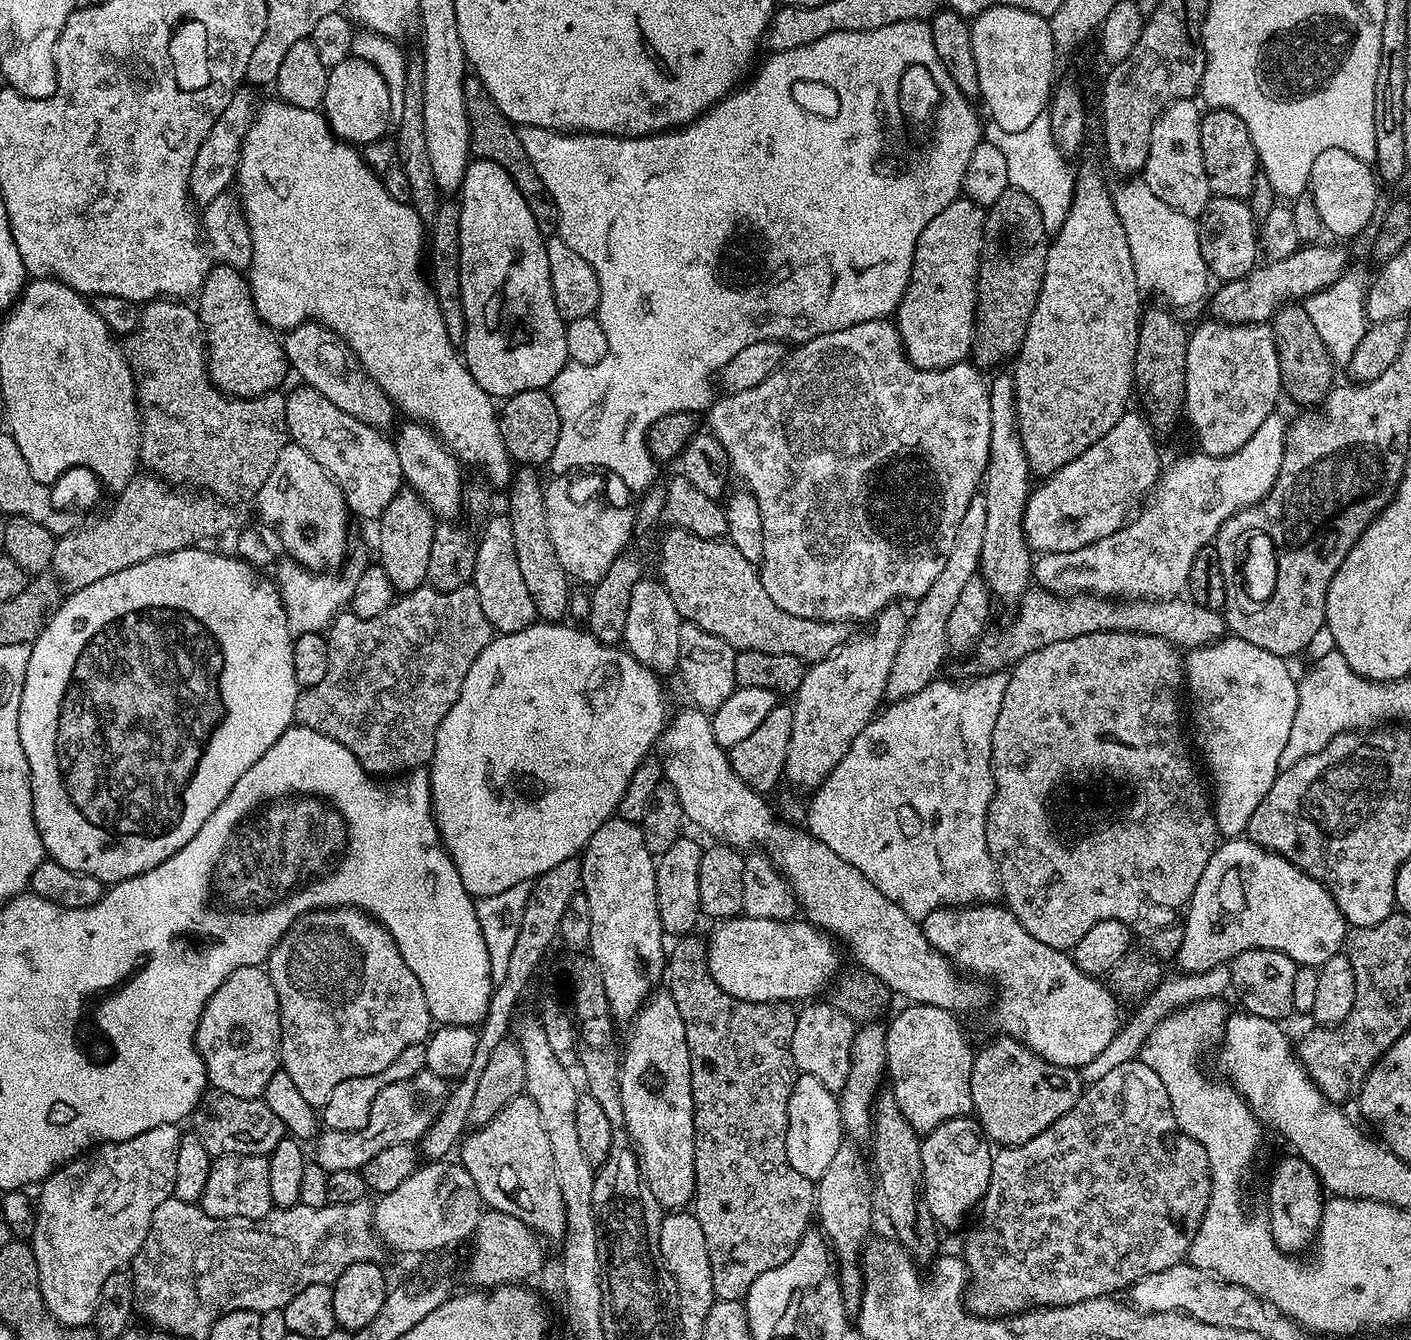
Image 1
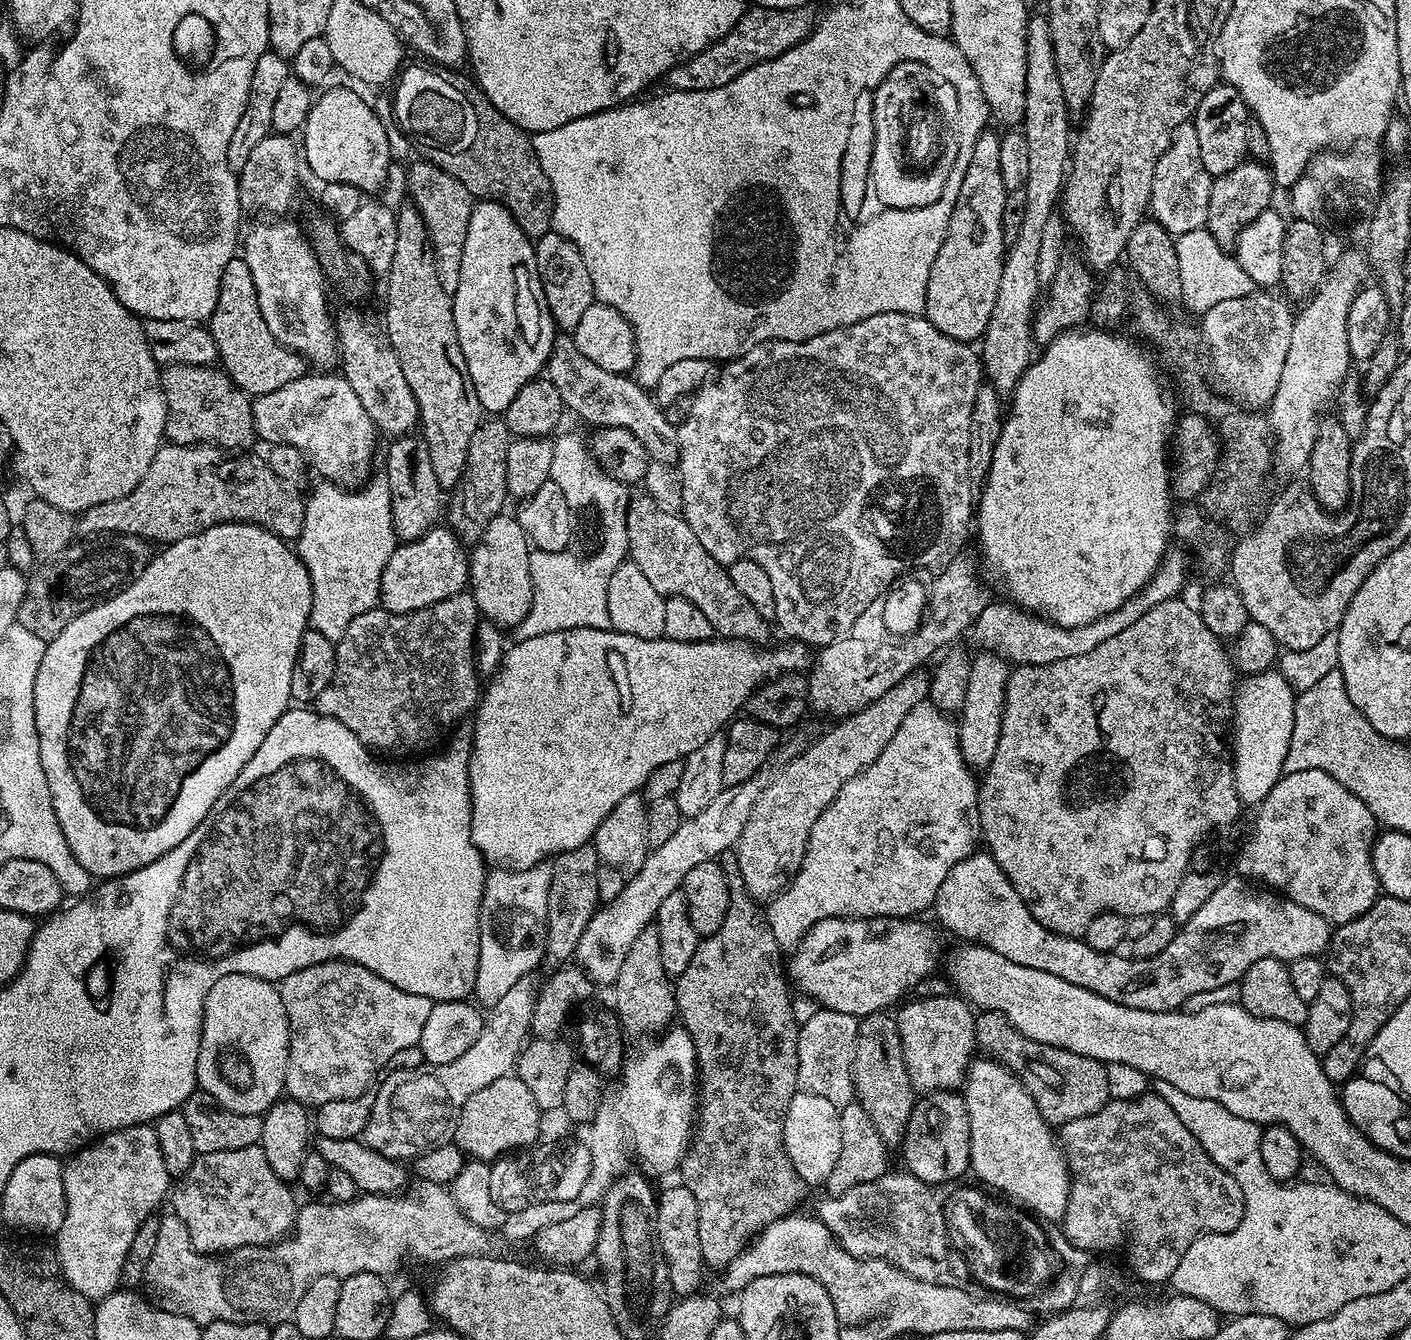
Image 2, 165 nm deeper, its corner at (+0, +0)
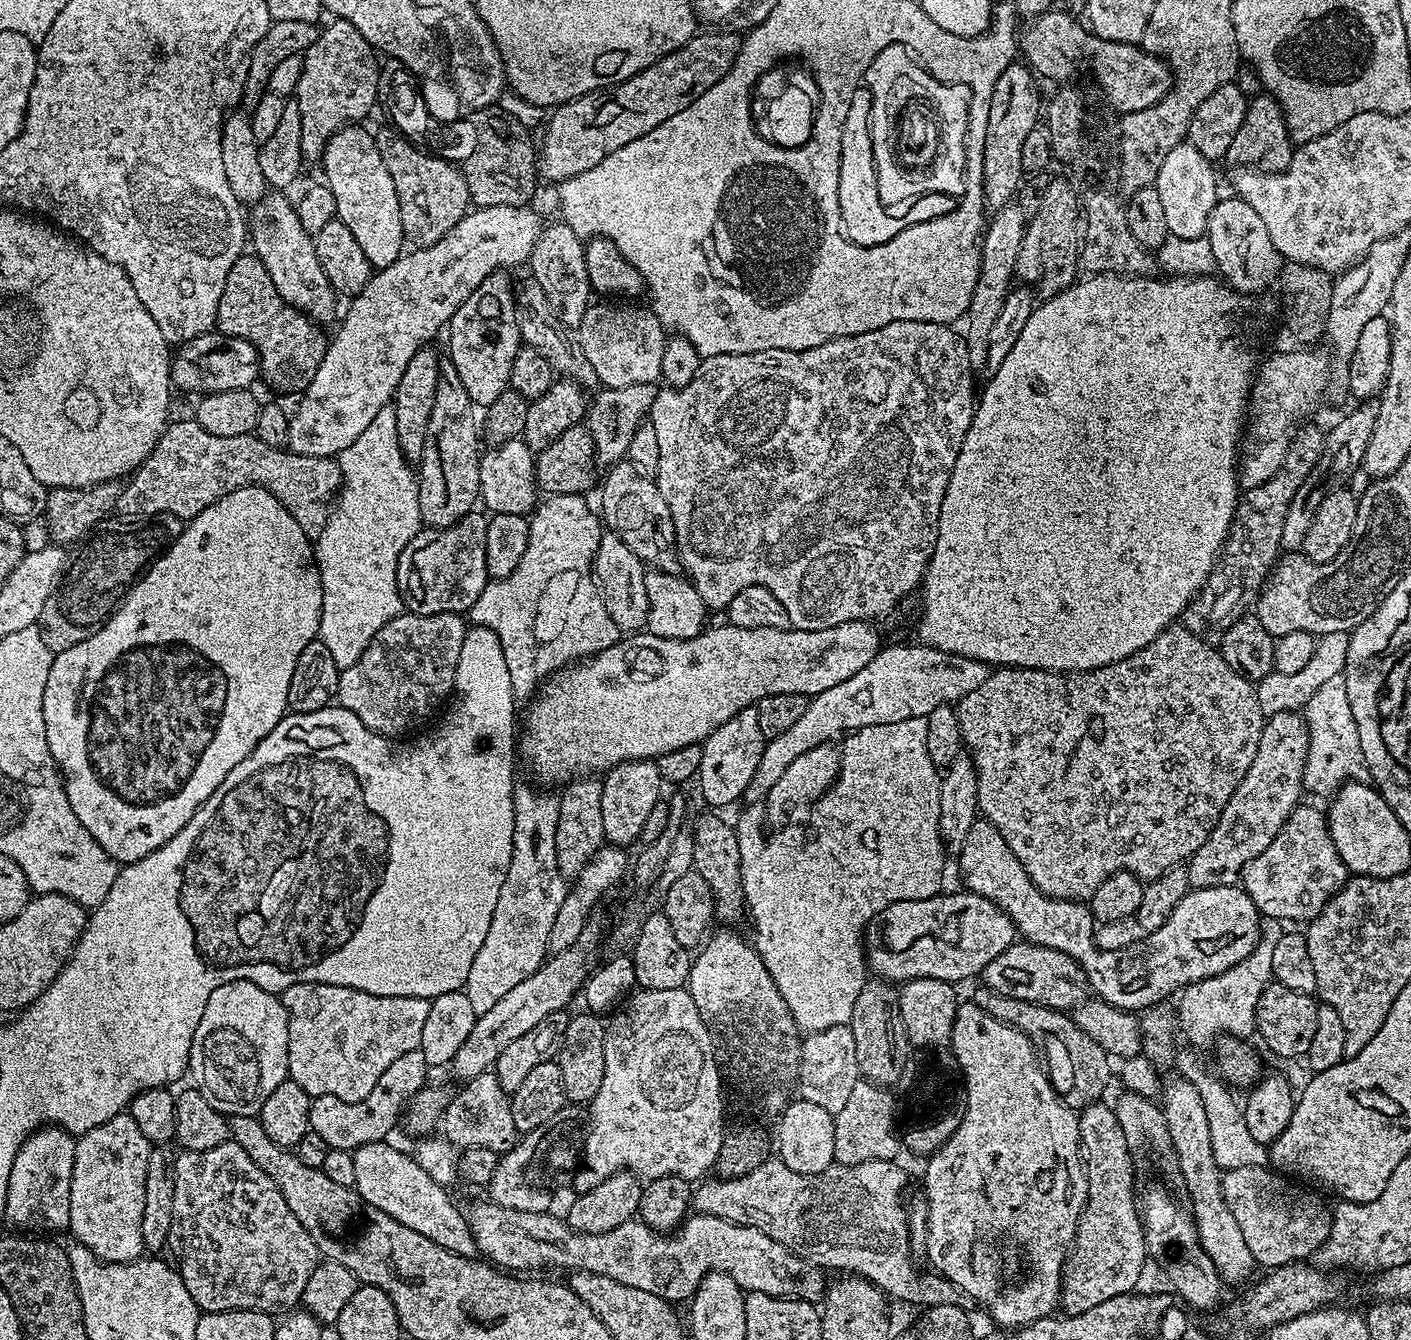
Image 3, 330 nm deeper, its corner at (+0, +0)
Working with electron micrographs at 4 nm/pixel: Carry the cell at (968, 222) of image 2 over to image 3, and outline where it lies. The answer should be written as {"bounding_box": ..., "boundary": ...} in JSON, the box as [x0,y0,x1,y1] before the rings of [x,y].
{"bounding_box":[980,62,1042,210],"boundary":[[[1013,62],[998,74],[998,82],[994,82],[994,90],[987,97],[988,117],[984,120],[984,157],[980,160],[980,168],[984,171],[984,202],[989,209],[998,210],[1013,203],[1025,179],[1022,146],[1030,130],[1038,127],[1039,120],[1036,119],[1042,116],[1042,100],[1040,104],[1035,79],[1037,77],[1027,63]]]}

